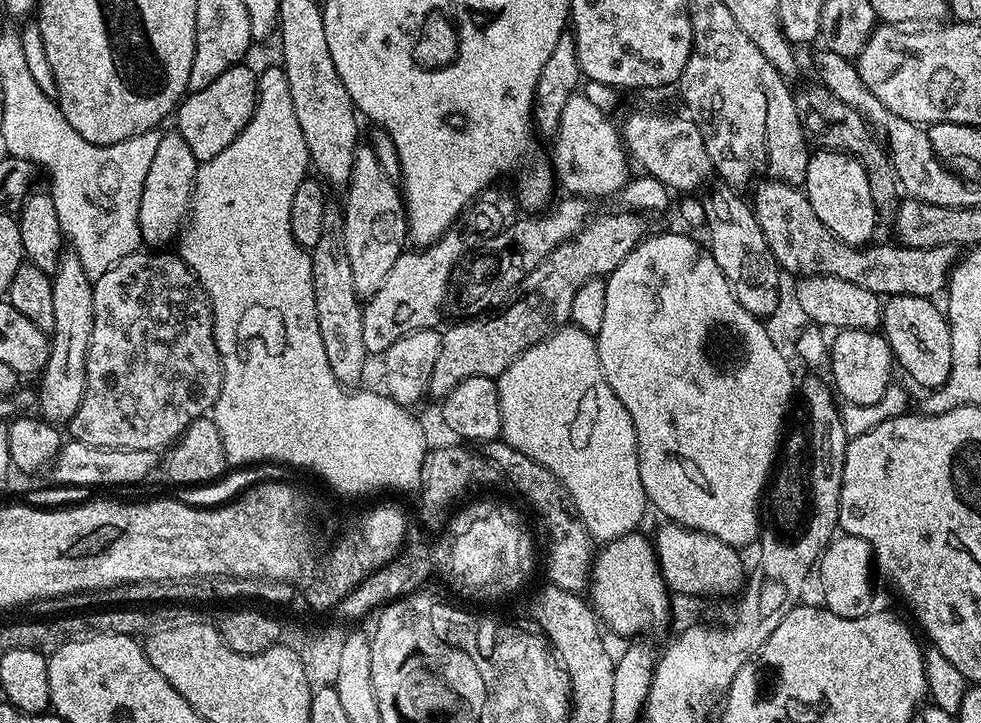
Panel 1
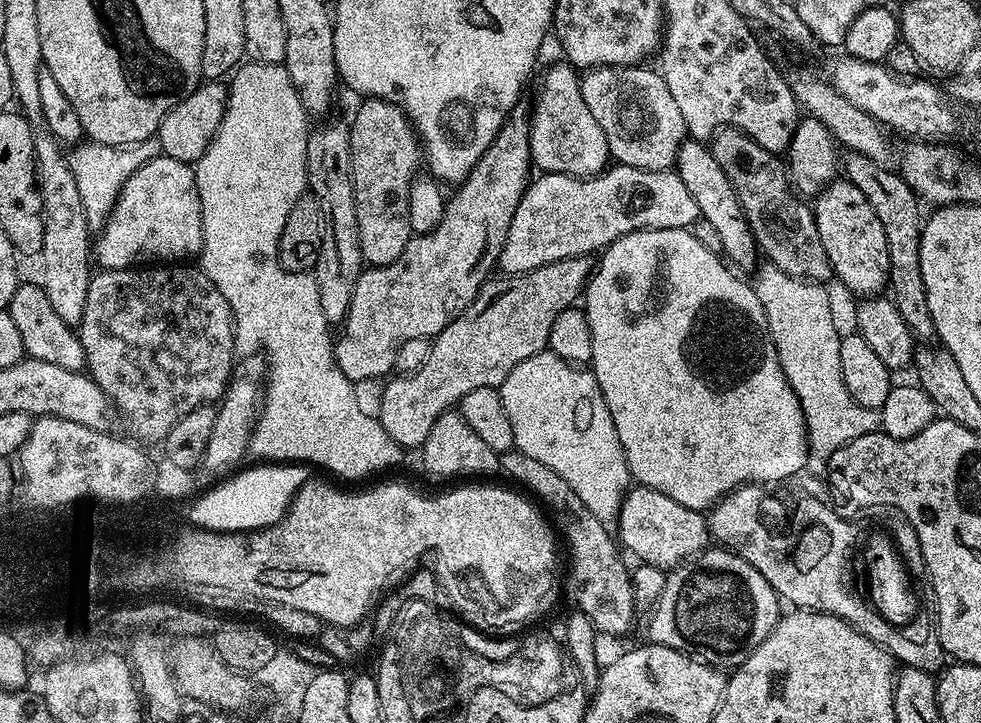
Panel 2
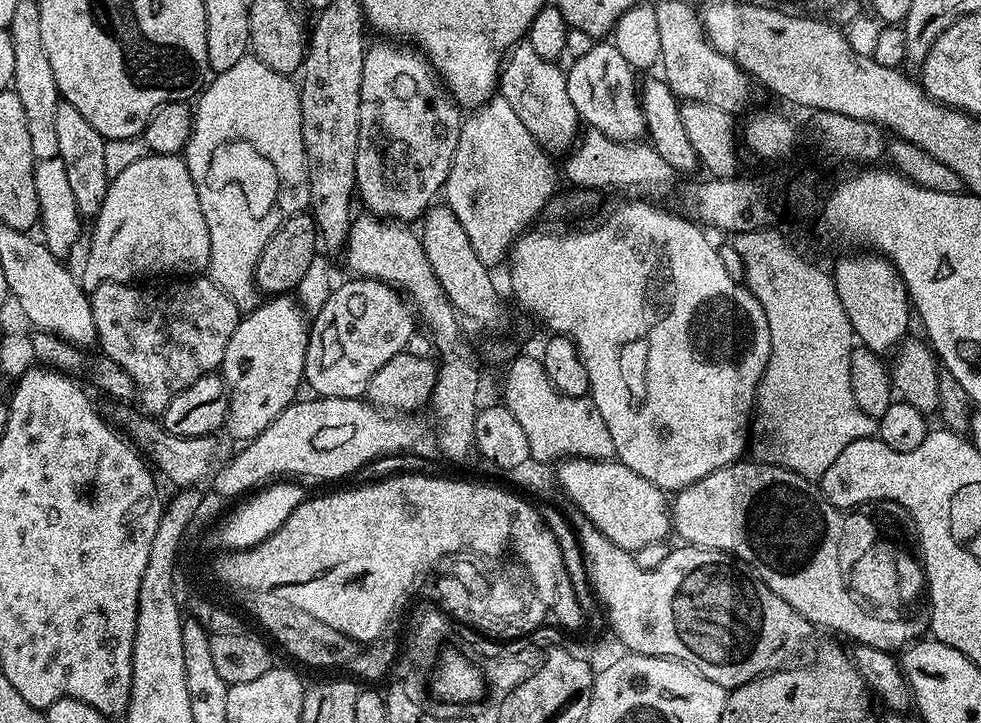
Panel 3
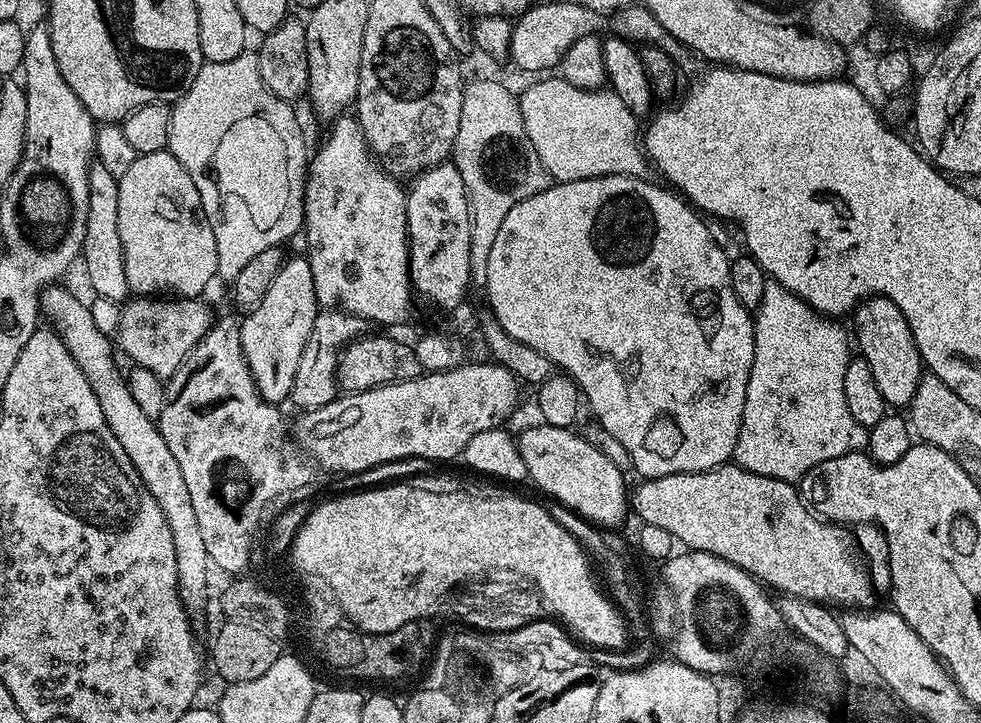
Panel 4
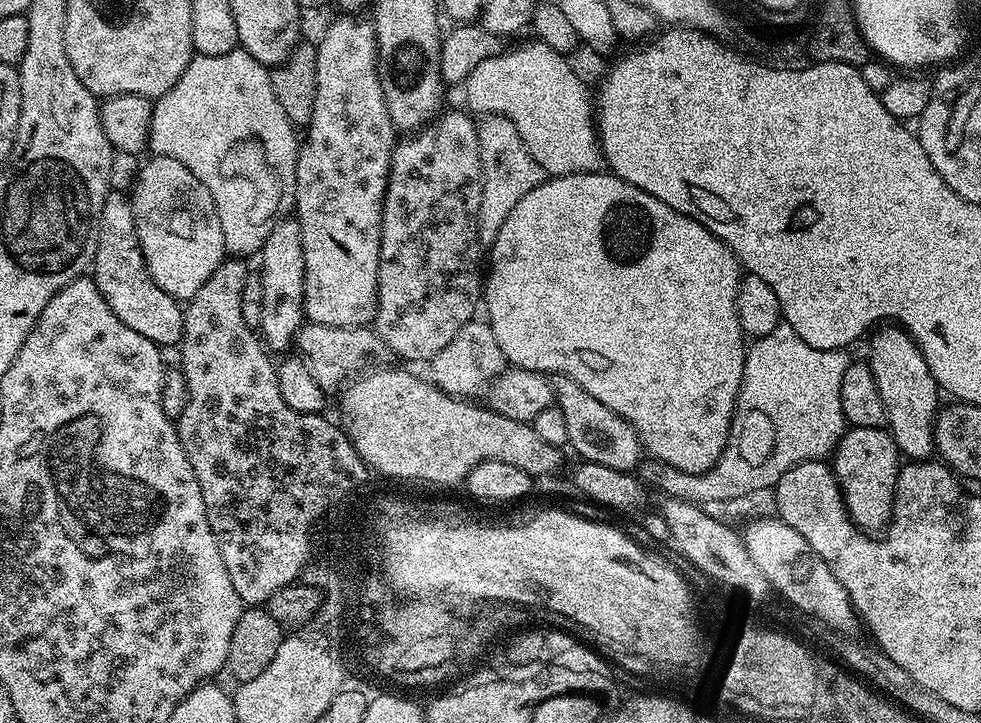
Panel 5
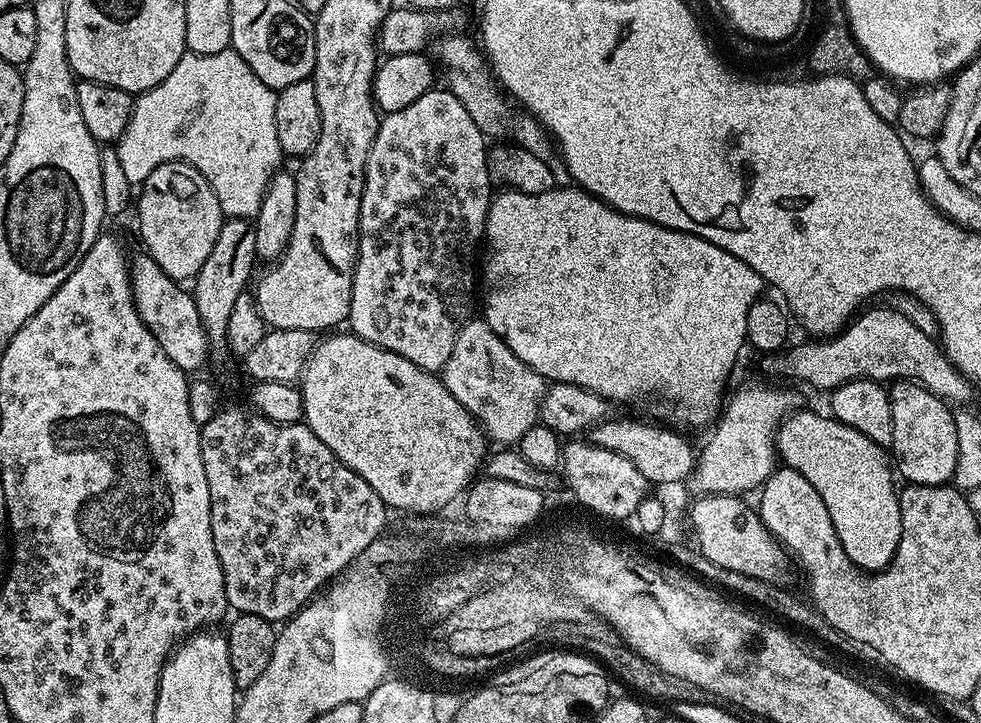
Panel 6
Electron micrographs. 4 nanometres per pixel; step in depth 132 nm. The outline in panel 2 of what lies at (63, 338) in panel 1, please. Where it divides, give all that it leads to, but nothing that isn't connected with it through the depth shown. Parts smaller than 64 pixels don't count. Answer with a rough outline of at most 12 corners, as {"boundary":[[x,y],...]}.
{"boundary":[[35,138],[44,211],[42,287],[76,326],[94,240],[65,151]]}

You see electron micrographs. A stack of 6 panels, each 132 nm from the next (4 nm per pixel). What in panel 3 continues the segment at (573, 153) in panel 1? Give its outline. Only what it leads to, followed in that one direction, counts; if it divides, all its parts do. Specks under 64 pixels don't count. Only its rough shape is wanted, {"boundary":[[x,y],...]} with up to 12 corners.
{"boundary":[[528,42],[505,56],[499,95],[549,154],[577,143],[580,116],[555,59]]}

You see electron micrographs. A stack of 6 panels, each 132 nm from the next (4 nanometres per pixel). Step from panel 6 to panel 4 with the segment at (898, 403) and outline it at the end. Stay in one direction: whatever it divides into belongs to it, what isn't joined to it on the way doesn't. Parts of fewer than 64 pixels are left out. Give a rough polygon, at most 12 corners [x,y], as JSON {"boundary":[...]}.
{"boundary":[[890,298],[857,307],[855,347],[885,405],[911,404],[914,334]]}

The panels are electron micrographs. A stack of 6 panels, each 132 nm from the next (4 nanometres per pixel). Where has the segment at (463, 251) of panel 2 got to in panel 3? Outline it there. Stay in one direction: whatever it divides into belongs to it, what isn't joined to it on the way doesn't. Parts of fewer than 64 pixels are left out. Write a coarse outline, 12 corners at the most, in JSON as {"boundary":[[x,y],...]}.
{"boundary":[[380,280],[337,283],[311,317],[303,383],[363,397],[405,351],[414,309]]}

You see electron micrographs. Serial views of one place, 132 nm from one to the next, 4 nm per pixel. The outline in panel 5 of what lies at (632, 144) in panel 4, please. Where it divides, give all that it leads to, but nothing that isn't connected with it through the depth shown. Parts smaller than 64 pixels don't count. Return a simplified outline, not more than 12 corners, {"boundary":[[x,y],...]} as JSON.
{"boundary":[[549,44],[462,83],[549,177],[601,171],[593,93]]}

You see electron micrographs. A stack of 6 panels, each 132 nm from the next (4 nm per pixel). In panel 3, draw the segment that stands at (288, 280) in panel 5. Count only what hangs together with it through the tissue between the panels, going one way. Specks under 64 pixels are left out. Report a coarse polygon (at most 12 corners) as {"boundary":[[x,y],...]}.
{"boundary":[[291,295],[238,322],[226,432],[253,440],[297,399],[309,321]]}

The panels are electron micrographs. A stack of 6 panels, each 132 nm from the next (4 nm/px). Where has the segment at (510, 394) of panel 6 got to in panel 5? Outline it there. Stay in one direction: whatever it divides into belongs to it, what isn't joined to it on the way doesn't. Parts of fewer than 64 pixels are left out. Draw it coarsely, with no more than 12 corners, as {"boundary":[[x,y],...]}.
{"boundary":[[473,318],[427,361],[431,383],[476,398],[504,373],[494,330]]}

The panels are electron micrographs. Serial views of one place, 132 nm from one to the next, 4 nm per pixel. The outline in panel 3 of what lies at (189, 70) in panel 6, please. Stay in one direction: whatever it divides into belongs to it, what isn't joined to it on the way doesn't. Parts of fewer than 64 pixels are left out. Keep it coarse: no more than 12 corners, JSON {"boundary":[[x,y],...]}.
{"boundary":[[249,54],[199,93],[182,159],[206,272],[247,314],[308,208],[300,89]]}

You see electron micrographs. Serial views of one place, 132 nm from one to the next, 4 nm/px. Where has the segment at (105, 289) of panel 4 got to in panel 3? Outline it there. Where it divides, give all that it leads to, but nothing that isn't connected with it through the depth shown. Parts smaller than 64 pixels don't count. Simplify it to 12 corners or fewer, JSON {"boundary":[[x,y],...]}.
{"boundary":[[61,99],[58,150],[81,217],[106,198],[102,134]]}

